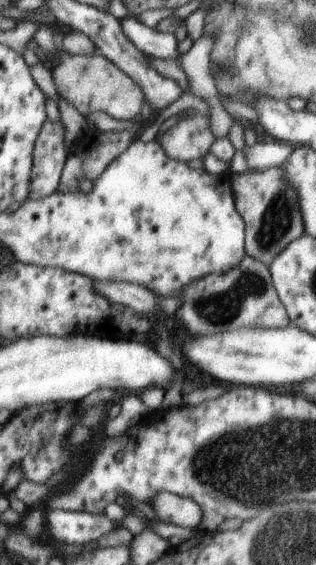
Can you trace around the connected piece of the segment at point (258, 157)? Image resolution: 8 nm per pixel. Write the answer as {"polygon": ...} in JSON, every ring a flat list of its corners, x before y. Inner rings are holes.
{"polygon":[[271,140,268,143,256,142,252,147,244,147,244,157,248,164,249,170,266,171,270,167,280,167,282,163,290,157,294,147,280,140]]}

